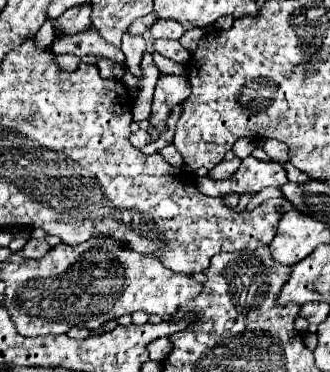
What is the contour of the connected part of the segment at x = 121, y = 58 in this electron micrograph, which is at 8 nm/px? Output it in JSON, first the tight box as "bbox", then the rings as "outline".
{"bbox":[53,29,125,65],"outline":[[[93,29],[83,31],[83,33],[75,33],[69,37],[63,37],[59,41],[53,43],[53,53],[73,53],[77,57],[83,55],[97,55],[97,57],[107,57],[113,59],[121,65],[125,65],[125,55],[121,53],[121,49],[115,49],[111,45],[107,45],[107,41],[103,41]]]}

